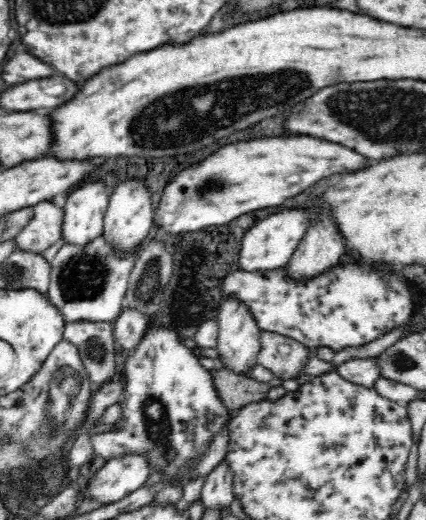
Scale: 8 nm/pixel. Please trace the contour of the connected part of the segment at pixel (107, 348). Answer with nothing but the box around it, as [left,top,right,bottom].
[63,322,120,387]

